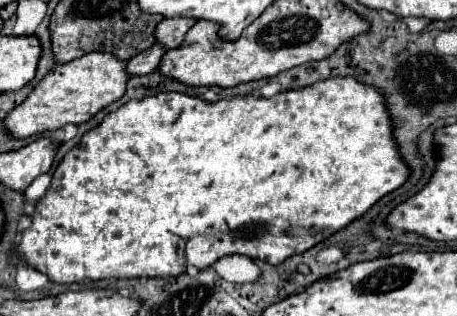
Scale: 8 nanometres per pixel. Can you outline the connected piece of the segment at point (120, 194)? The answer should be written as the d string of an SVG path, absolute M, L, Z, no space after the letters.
M334 77L334 79L326 79L326 81L320 81L320 83L314 83L310 87L302 87L302 89L290 89L290 91L282 91L274 97L254 97L254 95L246 95L246 97L230 97L230 99L220 99L220 101L204 101L200 97L192 97L192 95L184 95L184 93L178 93L178 91L170 91L170 93L160 93L160 95L154 95L154 97L144 97L144 99L138 99L138 101L128 101L126 105L122 105L120 109L116 109L114 113L108 113L104 117L104 121L88 131L82 141L78 143L78 147L74 147L72 151L66 153L66 157L62 159L62 163L58 165L58 169L54 171L52 175L52 185L50 189L46 191L46 195L38 201L36 205L36 211L34 211L34 221L32 221L32 227L26 229L22 233L22 243L20 247L16 249L16 255L18 259L24 259L28 265L32 265L34 269L46 273L54 283L78 283L78 281L86 281L86 279L108 279L108 277L114 277L114 279L130 279L130 277L164 277L164 275L180 275L186 271L186 267L194 265L198 269L208 269L216 263L216 259L224 257L224 255L246 255L250 259L260 259L260 261L266 261L266 263L272 263L272 265L280 265L284 263L288 257L292 255L300 255L308 249L312 249L314 245L318 245L320 241L328 239L330 235L338 233L340 229L348 227L352 221L360 219L362 215L366 215L384 195L396 191L398 187L402 187L406 181L410 179L410 167L408 163L400 157L400 145L396 143L396 139L392 139L392 123L388 123L388 111L384 111L384 95L380 95L380 91L376 91L376 87L364 87L364 83L356 81L354 77Z

